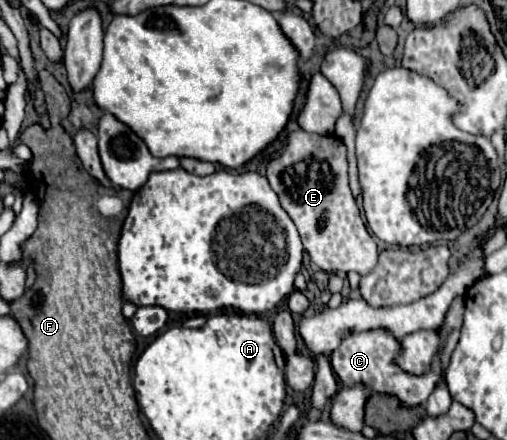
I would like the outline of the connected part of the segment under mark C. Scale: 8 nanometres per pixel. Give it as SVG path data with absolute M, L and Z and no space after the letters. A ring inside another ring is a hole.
M376 328L376 330L366 330L366 332L354 332L346 340L342 340L342 344L330 354L330 364L344 386L360 384L372 392L396 396L402 406L414 408L414 406L422 406L428 400L428 396L436 390L436 384L442 378L442 370L444 370L440 362L442 348L444 346L438 348L438 354L434 356L428 372L410 374L396 364L396 356L402 350L402 342L392 332L384 328Z

